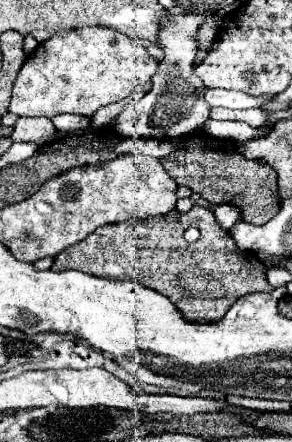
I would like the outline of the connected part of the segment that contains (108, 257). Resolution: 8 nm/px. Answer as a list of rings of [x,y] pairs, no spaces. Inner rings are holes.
[[[194,205],[188,213],[166,213],[164,217],[128,219],[98,227],[84,241],[64,249],[54,257],[52,271],[78,269],[114,281],[140,281],[162,293],[188,321],[216,321],[240,297],[254,291],[272,291],[266,281],[266,267],[254,253],[240,251],[230,233],[220,229],[212,209]],[[196,227],[200,237],[194,243],[184,239],[184,231]]]

